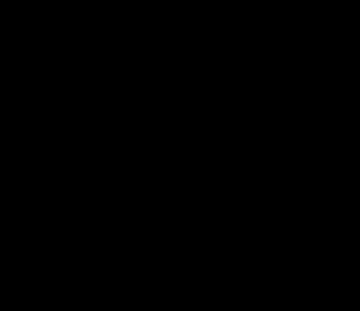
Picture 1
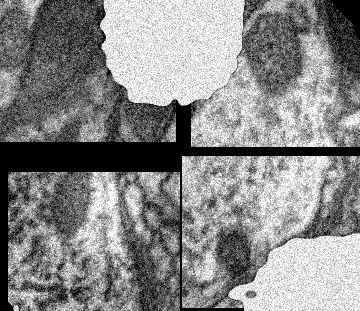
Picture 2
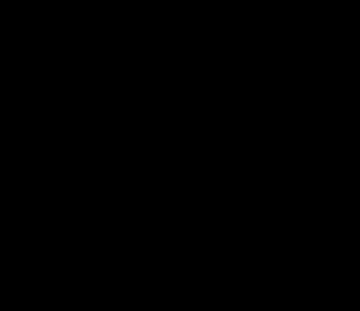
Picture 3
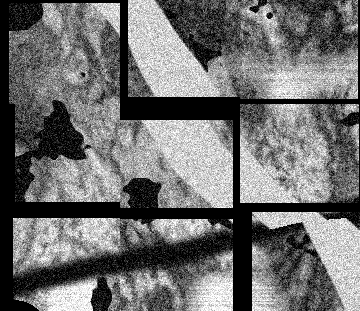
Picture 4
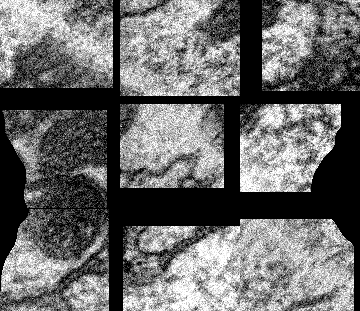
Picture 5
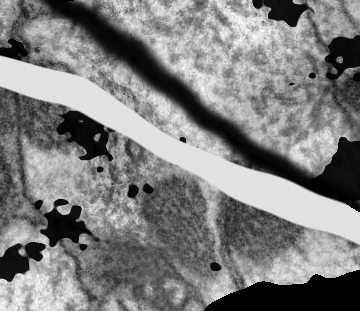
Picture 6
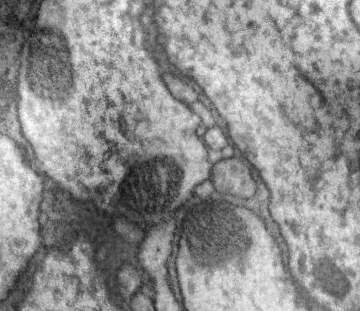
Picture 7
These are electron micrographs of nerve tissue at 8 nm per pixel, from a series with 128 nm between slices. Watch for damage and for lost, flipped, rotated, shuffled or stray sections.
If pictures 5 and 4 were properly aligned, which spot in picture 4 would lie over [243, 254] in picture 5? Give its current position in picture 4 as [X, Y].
[99, 240]

